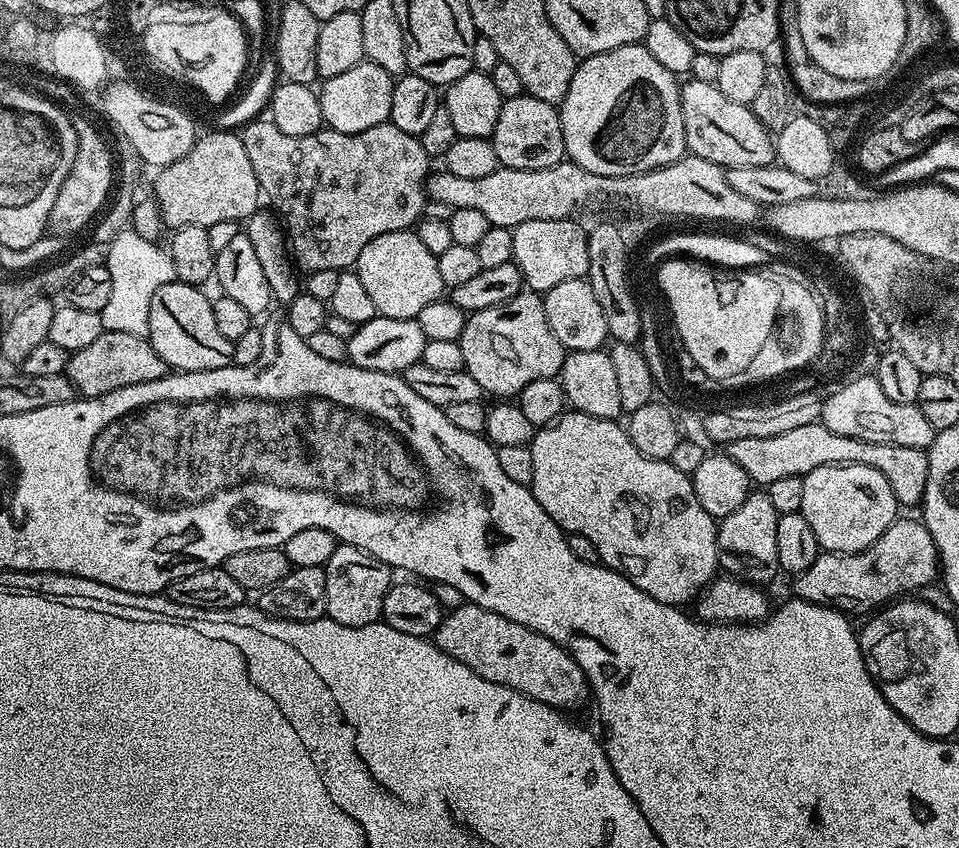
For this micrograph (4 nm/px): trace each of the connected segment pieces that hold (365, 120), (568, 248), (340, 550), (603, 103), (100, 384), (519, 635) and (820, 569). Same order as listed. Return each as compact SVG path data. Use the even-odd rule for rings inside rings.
M367 58L342 74L334 74L334 78L323 81L318 88L324 124L342 134L358 134L370 130L370 126L389 123L393 83L393 76Z
M575 219L566 220L539 220L538 222L522 222L522 226L512 229L514 238L514 254L512 263L518 266L518 270L524 279L523 287L538 293L546 293L554 290L558 282L570 282L582 280L588 275L590 254L588 253L588 233L582 227L576 225Z
M340 544L323 567L326 574L327 617L347 630L377 623L381 619L382 602L380 596L386 595L394 580L393 569L380 559L368 560L364 552L352 544Z
M643 43L618 46L618 50L583 57L576 65L566 98L558 105L567 159L582 166L582 170L590 170L590 174L603 176L649 172L680 159L688 147L682 122L680 86L677 73L661 66Z
M122 330L104 331L98 339L83 350L71 353L67 375L81 397L105 396L126 386L138 386L142 382L154 382L169 375L170 369L158 350L145 337L138 334L122 334Z
M460 602L453 612L451 609L438 626L434 642L450 654L450 658L458 658L458 662L482 678L516 690L519 694L529 693L530 698L554 709L568 710L564 708L576 708L587 700L589 703L588 680L566 649L550 638L477 604Z
M897 518L892 521L888 529L883 532L868 548L860 552L825 552L821 551L820 557L810 566L808 570L795 573L792 584L795 599L805 600L818 606L833 608L847 614L849 617L857 618L863 612L872 614L881 606L903 597L905 594L912 594L915 588L924 588L927 584L937 583L940 572L940 555L934 546L934 540L930 538L930 532L919 519L903 520Z

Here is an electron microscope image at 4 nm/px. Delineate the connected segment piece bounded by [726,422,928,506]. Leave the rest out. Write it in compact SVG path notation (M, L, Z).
M819 422L786 430L786 434L774 434L774 438L738 438L738 442L727 445L726 454L738 462L742 470L746 470L749 480L756 486L778 482L778 478L806 477L818 470L818 466L865 464L886 474L886 482L890 482L890 490L894 490L897 505L919 505L924 499L928 473L928 453L925 449L846 438L846 434L834 434L834 430L826 430L826 426Z

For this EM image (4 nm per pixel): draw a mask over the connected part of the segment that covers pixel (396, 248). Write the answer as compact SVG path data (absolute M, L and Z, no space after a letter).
M415 231L391 232L362 246L354 271L358 278L362 278L362 286L366 286L379 315L414 320L422 309L430 306L430 302L441 299L445 291L436 258L430 250L426 250L426 246L422 246L422 242L418 242Z

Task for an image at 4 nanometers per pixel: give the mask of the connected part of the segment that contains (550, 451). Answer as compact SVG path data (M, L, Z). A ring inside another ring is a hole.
M568 410L552 424L547 424L545 428L539 429L533 435L530 445L534 454L534 478L530 485L532 493L542 506L542 510L546 510L546 514L550 514L553 522L559 528L564 529L565 533L582 534L592 541L600 555L599 563L603 564L605 568L613 568L615 572L622 574L630 582L634 582L634 586L638 586L638 590L650 594L650 598L654 598L658 602L684 606L687 600L695 601L700 593L713 580L717 579L720 562L720 552L716 549L717 521L710 514L706 514L706 510L702 510L702 502L698 502L698 494L694 494L692 477L682 474L682 470L675 468L671 460L646 458L646 454L642 454L638 450L638 446L634 446L634 442L630 442L627 431L621 425L619 428L618 425L616 420L603 420L594 418L590 414Z

